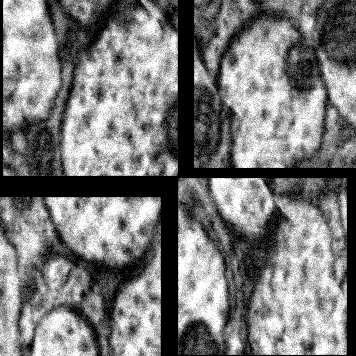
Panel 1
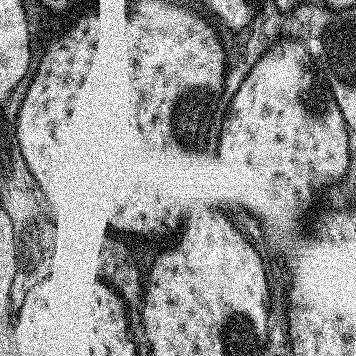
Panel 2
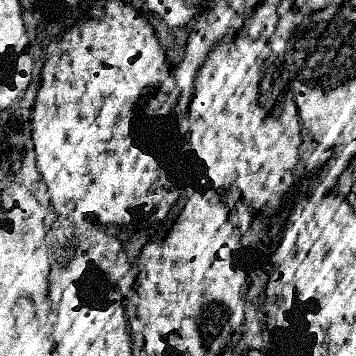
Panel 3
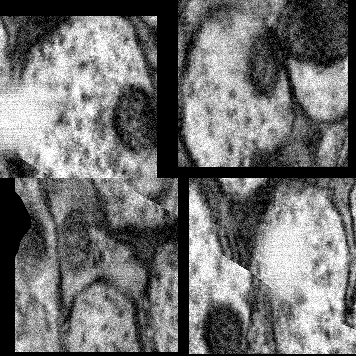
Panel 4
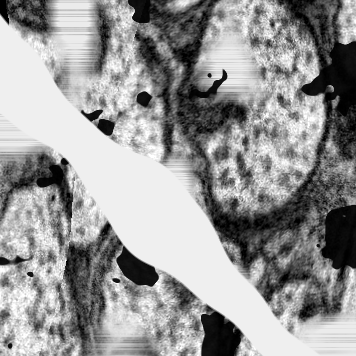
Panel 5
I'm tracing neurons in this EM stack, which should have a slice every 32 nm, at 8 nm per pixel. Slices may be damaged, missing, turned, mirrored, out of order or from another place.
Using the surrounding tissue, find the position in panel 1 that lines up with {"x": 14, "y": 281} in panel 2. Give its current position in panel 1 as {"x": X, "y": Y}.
{"x": 22, "y": 313}

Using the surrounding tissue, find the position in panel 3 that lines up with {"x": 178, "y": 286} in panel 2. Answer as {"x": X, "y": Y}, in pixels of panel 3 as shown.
{"x": 166, "y": 279}

